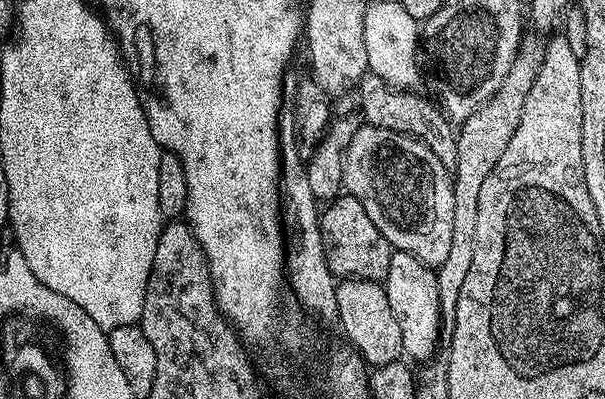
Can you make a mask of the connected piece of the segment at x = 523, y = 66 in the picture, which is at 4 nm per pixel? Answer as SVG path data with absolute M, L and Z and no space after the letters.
M534 33L527 34L518 46L516 57L508 69L508 77L500 81L500 89L492 93L490 100L472 117L461 120L457 128L458 148L456 149L456 165L452 169L452 245L448 249L448 257L436 268L436 289L440 295L440 313L443 328L454 326L456 317L456 301L460 297L460 288L468 277L468 269L472 269L472 256L476 254L476 224L480 213L480 188L488 178L488 173L496 169L496 161L508 149L508 141L512 141L512 133L516 133L516 125L520 125L520 113L524 113L524 101L528 101L528 93L536 82L536 73L540 73L540 65L544 61L546 43L538 40Z

